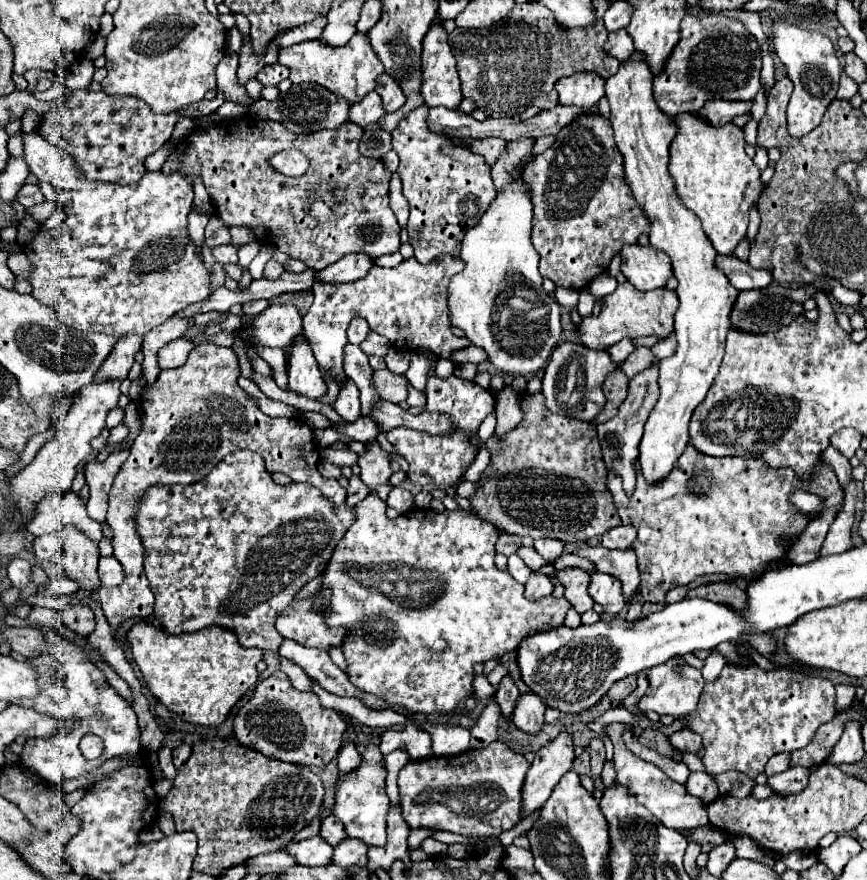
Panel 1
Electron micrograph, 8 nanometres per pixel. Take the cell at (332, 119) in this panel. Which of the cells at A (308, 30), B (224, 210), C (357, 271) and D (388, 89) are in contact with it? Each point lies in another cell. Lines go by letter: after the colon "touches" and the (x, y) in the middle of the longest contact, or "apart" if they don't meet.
A: apart
B: touches (291, 130)
C: apart
D: apart

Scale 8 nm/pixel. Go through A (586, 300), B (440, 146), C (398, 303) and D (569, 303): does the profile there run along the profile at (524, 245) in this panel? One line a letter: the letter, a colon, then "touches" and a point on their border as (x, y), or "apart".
A: apart
B: touches (476, 223)
C: touches (447, 290)
D: touches (556, 300)

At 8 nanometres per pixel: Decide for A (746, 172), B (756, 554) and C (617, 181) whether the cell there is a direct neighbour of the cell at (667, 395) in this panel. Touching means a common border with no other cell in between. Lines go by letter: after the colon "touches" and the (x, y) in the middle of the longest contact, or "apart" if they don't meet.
A: touches (680, 197)
B: touches (663, 478)
C: touches (624, 179)

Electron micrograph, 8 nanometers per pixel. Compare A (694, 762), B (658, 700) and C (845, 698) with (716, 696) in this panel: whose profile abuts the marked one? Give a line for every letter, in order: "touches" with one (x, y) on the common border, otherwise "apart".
A: touches (703, 765)
B: touches (698, 700)
C: touches (835, 699)

